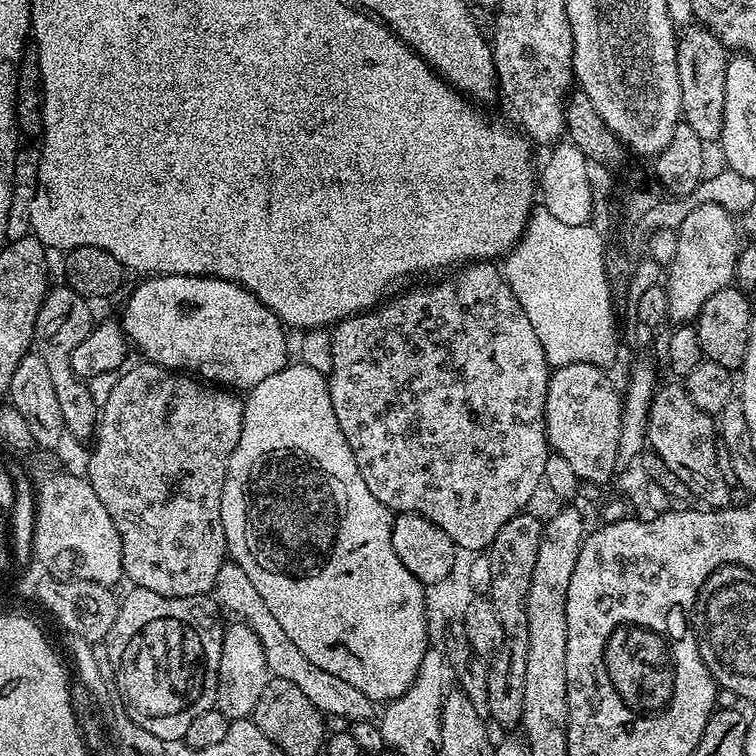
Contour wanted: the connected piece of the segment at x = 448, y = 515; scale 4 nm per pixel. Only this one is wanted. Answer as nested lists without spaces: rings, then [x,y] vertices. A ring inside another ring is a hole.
[[[469,262],[445,276],[448,276],[445,280],[429,288],[401,291],[359,316],[347,316],[345,320],[338,321],[331,329],[332,365],[326,375],[334,418],[338,418],[338,426],[342,426],[346,442],[350,442],[354,462],[358,462],[358,474],[362,474],[374,498],[378,498],[378,502],[382,502],[382,506],[393,513],[413,512],[429,519],[453,539],[457,549],[464,551],[465,548],[469,554],[480,554],[492,545],[498,530],[502,530],[510,518],[519,516],[529,507],[536,487],[541,487],[544,480],[550,452],[546,432],[549,366],[546,354],[542,354],[542,342],[538,342],[538,334],[534,334],[534,326],[530,326],[522,306],[518,306],[518,298],[514,298],[514,290],[510,290],[504,281],[503,271],[495,263]]]

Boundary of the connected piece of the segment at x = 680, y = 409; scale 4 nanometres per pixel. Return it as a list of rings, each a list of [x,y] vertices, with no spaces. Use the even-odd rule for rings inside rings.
[[[661,383],[655,389],[648,410],[646,425],[647,447],[655,451],[670,470],[693,492],[697,501],[705,500],[709,509],[729,507],[730,488],[718,470],[718,424],[709,413],[698,410],[690,402],[690,394],[683,383]]]

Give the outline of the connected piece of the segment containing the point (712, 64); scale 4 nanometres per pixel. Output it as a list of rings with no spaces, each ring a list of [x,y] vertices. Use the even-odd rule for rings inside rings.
[[[692,22],[679,33],[676,53],[683,123],[688,124],[700,140],[719,141],[726,106],[726,66],[729,62],[729,49],[724,47],[724,43],[709,28],[699,22]]]

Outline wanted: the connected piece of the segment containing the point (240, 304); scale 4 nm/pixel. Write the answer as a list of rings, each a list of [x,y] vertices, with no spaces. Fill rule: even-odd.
[[[163,274],[153,275],[151,278],[144,278],[140,285],[128,296],[128,301],[124,304],[124,320],[122,327],[125,336],[141,352],[143,359],[150,364],[157,364],[163,368],[179,370],[185,374],[191,374],[205,382],[211,382],[216,386],[227,386],[232,390],[247,390],[258,386],[258,382],[263,382],[270,378],[270,374],[278,374],[285,364],[289,363],[288,351],[286,350],[285,325],[264,305],[254,294],[247,292],[241,284],[235,284],[229,280],[220,280],[216,276],[165,276]]]

